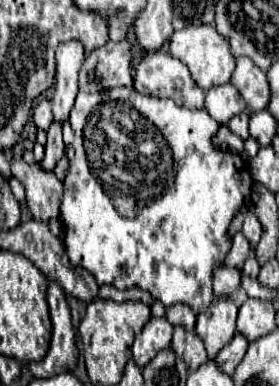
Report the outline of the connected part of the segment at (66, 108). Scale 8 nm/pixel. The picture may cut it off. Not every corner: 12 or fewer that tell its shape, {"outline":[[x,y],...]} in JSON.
{"outline":[[79,42],[57,48],[53,120],[65,126],[77,96],[77,70],[85,60]]}

